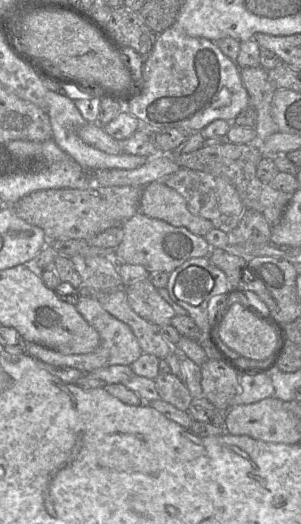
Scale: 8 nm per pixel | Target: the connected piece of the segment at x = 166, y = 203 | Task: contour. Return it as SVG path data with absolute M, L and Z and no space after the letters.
M161 181L151 182L141 189L138 212L176 227L184 227L198 236L204 237L214 228L210 220L192 214L185 199Z

